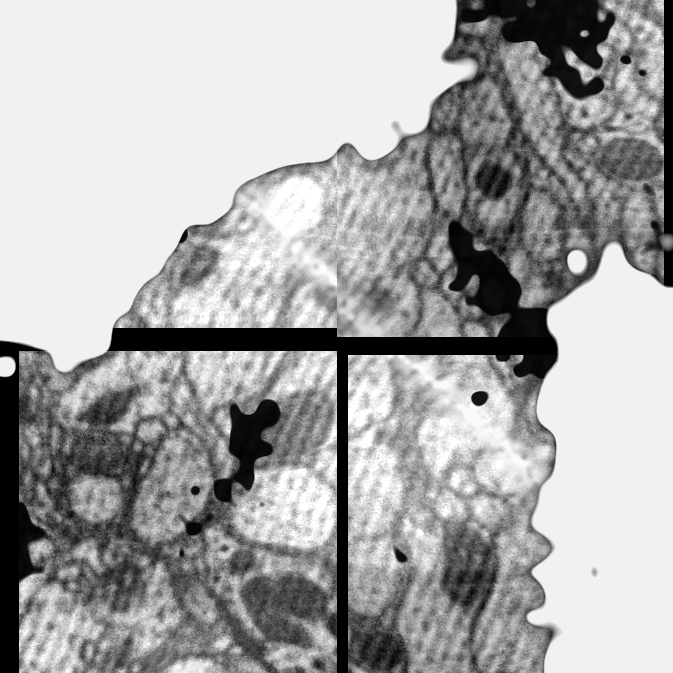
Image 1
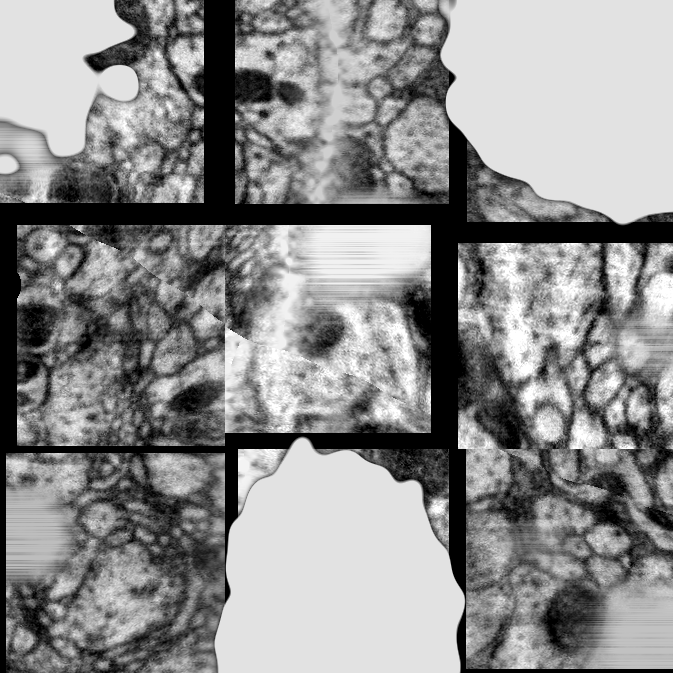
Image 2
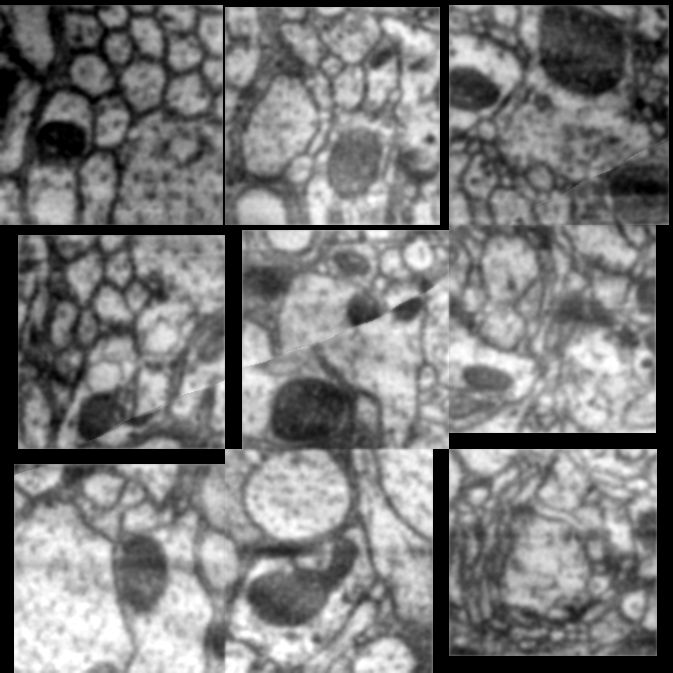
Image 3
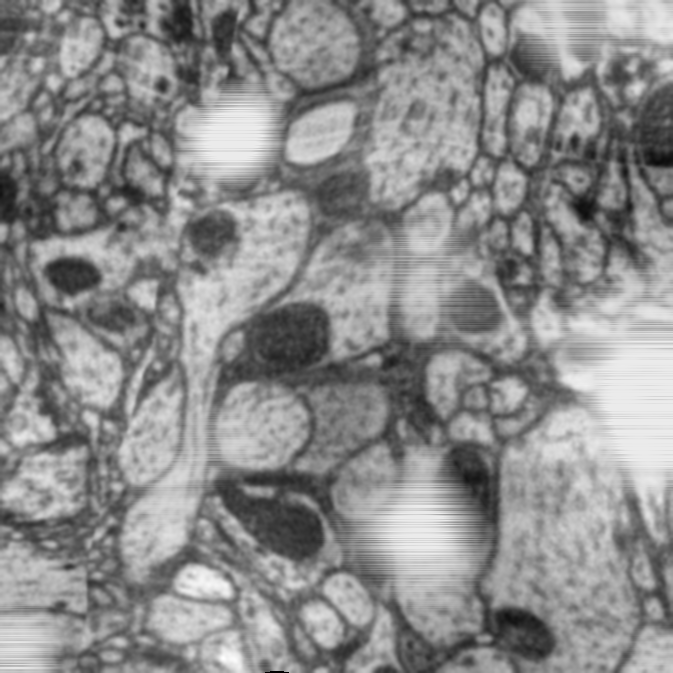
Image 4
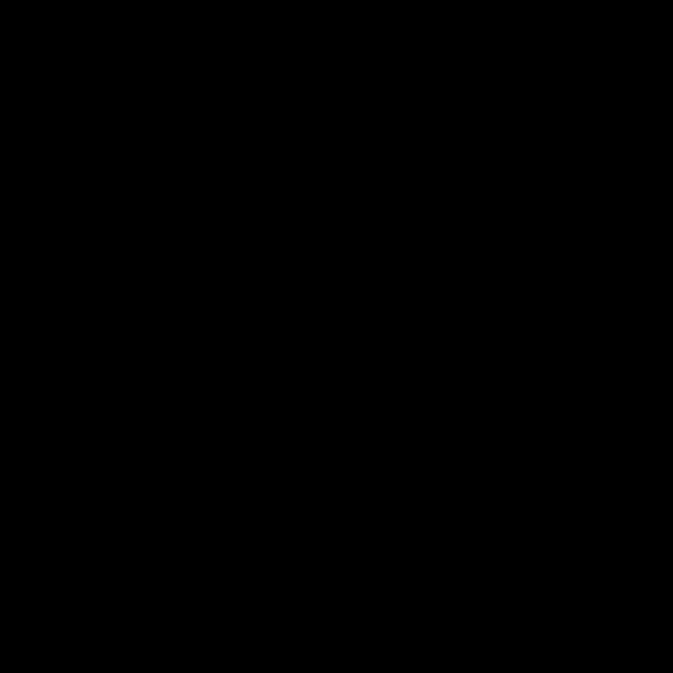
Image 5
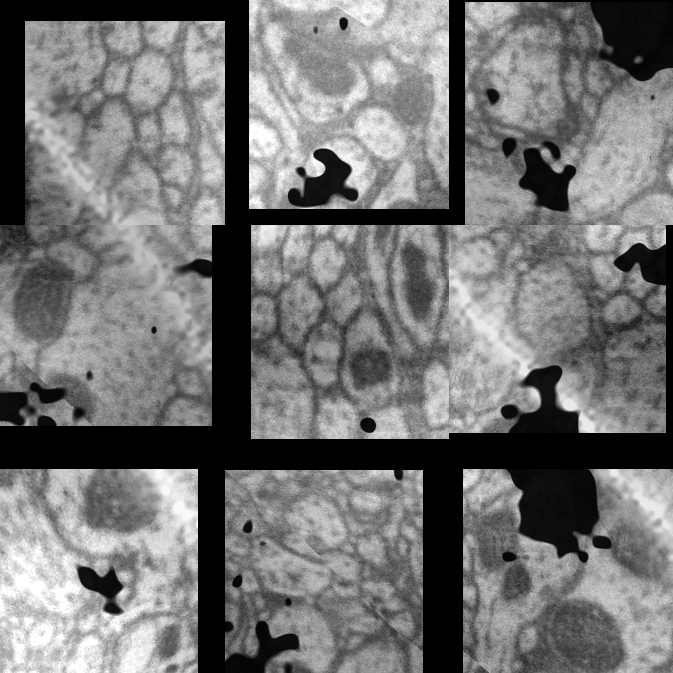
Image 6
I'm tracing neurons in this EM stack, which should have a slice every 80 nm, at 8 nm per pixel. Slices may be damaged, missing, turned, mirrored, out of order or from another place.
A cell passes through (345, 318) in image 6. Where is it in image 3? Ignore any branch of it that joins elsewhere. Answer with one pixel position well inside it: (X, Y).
(91, 73)

